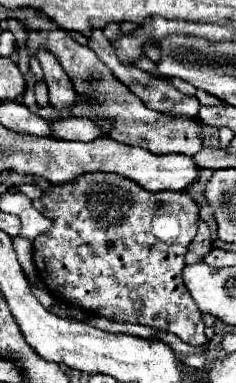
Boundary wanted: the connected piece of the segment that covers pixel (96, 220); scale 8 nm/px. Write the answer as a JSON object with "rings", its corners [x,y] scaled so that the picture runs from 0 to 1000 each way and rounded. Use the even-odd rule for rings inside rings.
{"rings":[[[360,454],[360,465],[326,465],[292,486],[216,486],[208,507],[191,496],[140,538],[225,574],[208,611],[165,611],[140,627],[157,721],[225,778],[309,794],[386,825],[648,851],[691,867],[733,867],[801,903],[886,903],[860,820],[767,736],[784,658],[826,621],[843,574],[843,538],[792,501],[631,501],[581,475],[513,465],[513,454]]]}

